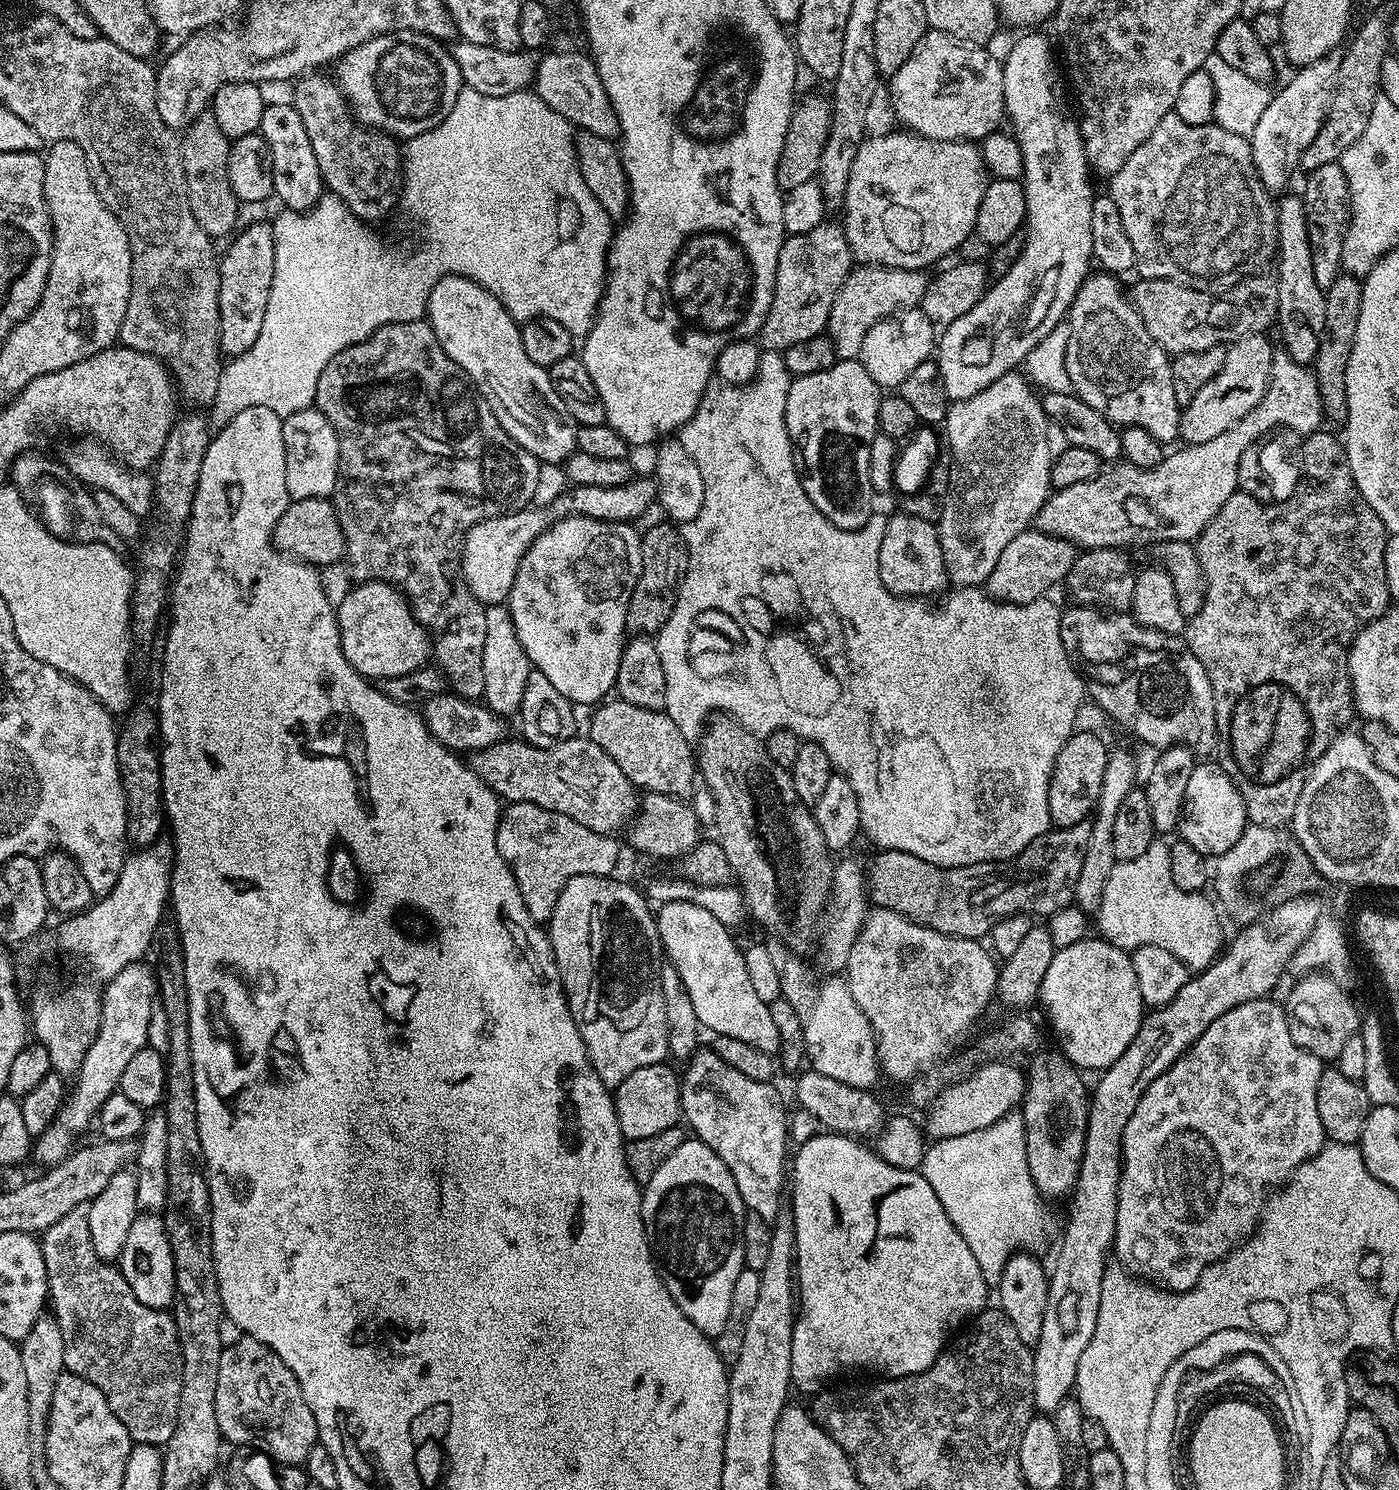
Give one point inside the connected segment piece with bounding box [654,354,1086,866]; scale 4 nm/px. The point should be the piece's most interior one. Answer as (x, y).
(985, 696)

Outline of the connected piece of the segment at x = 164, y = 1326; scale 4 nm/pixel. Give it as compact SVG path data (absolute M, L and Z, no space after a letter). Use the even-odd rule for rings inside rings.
M79 1204L70 1210L54 1226L50 1226L39 1237L40 1249L46 1262L46 1274L48 1275L48 1294L50 1297L50 1312L55 1316L58 1326L62 1330L62 1342L64 1343L64 1366L67 1371L73 1372L75 1376L86 1378L110 1402L110 1410L118 1414L118 1422L126 1426L126 1430L137 1444L155 1444L157 1446L167 1445L170 1434L174 1434L174 1426L178 1418L178 1402L180 1401L180 1391L182 1390L182 1358L180 1357L180 1339L176 1329L176 1318L171 1311L164 1308L151 1308L134 1298L134 1290L130 1290L124 1275L120 1273L119 1267L105 1262L97 1256L94 1250L94 1242L90 1242L90 1222L88 1221L88 1204Z

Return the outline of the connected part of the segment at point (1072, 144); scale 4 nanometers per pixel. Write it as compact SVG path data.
M1032 30L1032 31L1029 31L1029 32L1028 32L1028 33L1027 33L1027 34L1024 34L1024 35L1021 35L1021 36L1024 36L1024 37L1022 37L1022 38L1021 38L1021 40L1020 40L1020 41L1018 41L1018 42L1017 42L1017 44L1016 44L1016 45L1014 45L1014 46L1013 46L1013 48L1012 48L1012 53L1010 53L1010 54L1009 54L1009 56L1008 56L1008 57L1006 57L1006 58L1005 58L1005 57L1003 57L1003 60L1002 60L1002 63L1003 63L1003 65L1004 65L1004 110L1005 110L1005 113L1007 113L1007 115L1008 115L1008 116L1009 116L1009 117L1010 117L1010 124L1011 124L1011 120L1012 120L1012 128L1013 128L1013 129L1012 129L1012 128L1011 128L1011 131L1012 131L1012 132L1013 132L1013 133L1014 133L1014 137L1015 137L1015 139L1016 139L1016 142L1017 142L1017 144L1018 144L1018 146L1019 146L1019 147L1020 147L1020 148L1021 148L1021 158L1022 158L1022 162L1023 162L1023 163L1024 163L1024 168L1023 168L1023 173L1022 173L1022 183L1023 183L1023 186L1024 186L1024 192L1025 192L1025 210L1026 210L1026 212L1027 212L1027 219L1026 219L1026 227L1025 227L1025 228L1024 228L1024 229L1023 229L1023 232L1022 232L1022 235L1023 235L1023 237L1024 237L1024 249L1023 249L1023 250L1022 250L1022 251L1021 251L1021 252L1020 252L1020 253L1019 253L1019 254L1018 254L1018 258L1017 258L1017 259L1016 259L1016 261L1015 261L1015 262L1014 262L1014 266L1010 266L1010 267L1009 267L1009 268L1007 268L1007 269L1006 269L1006 270L1005 270L1005 271L1004 271L1004 272L1003 272L1003 274L1002 274L1002 275L1001 275L1001 276L1000 276L1000 277L999 277L999 279L997 279L997 280L1000 280L1000 281L998 281L998 282L997 282L997 284L996 284L996 281L995 281L995 283L993 283L993 284L992 284L992 285L991 285L991 287L989 287L989 288L988 288L988 289L987 289L987 291L985 291L985 294L984 294L984 296L983 296L983 298L981 298L981 300L980 300L980 301L979 301L979 302L978 302L978 303L977 303L977 304L975 304L975 305L974 305L974 307L973 307L973 308L971 308L971 309L970 309L970 310L966 310L966 314L962 314L962 318L954 318L954 322L950 322L950 323L949 323L949 324L947 324L947 326L946 326L946 327L945 327L945 328L944 328L944 329L943 329L943 331L941 331L941 332L940 332L940 333L939 333L939 336L938 336L938 347L937 347L937 348L936 348L936 349L935 349L935 352L934 352L934 359L935 359L935 362L936 362L936 365L937 365L937 366L938 366L938 367L939 367L939 368L940 368L940 380L941 380L941 382L943 382L943 383L944 383L944 392L945 392L945 393L946 393L946 394L947 394L947 396L948 396L948 398L949 398L949 401L952 401L952 402L955 402L955 401L958 401L958 400L968 400L968 399L969 399L969 398L970 398L970 397L971 397L971 396L973 396L973 395L974 395L974 394L978 394L978 393L979 393L979 392L981 392L981 391L982 391L982 390L986 390L986 386L990 386L990 382L998 382L998 378L1002 378L1002 377L1003 377L1003 376L1005 376L1005 374L1006 374L1006 373L1008 373L1008 372L1011 372L1011 371L1013 371L1013 370L1016 370L1016 369L1019 369L1019 368L1020 368L1020 367L1021 367L1021 365L1023 365L1023 362L1024 362L1024 360L1025 360L1025 358L1026 358L1026 357L1028 357L1028 355L1029 355L1029 354L1030 354L1030 350L1034 350L1034 346L1038 346L1038 342L1042 342L1042 338L1046 338L1046 334L1050 334L1050 330L1054 330L1054 326L1058 326L1058 325L1059 325L1059 324L1061 324L1061 323L1062 323L1062 321L1063 321L1063 320L1064 320L1064 319L1065 319L1065 317L1067 317L1067 315L1068 315L1068 310L1069 310L1069 308L1071 308L1071 306L1072 306L1072 303L1073 303L1073 302L1074 302L1074 298L1075 298L1075 297L1076 297L1076 295L1077 295L1077 294L1078 294L1078 290L1079 290L1079 289L1080 289L1080 288L1081 288L1081 286L1082 286L1082 285L1083 285L1083 284L1084 284L1084 282L1085 282L1085 280L1087 280L1087 279L1088 279L1088 277L1089 277L1089 275L1090 275L1090 269L1088 269L1088 264L1089 264L1089 265L1091 265L1091 264L1092 264L1092 263L1093 263L1093 259L1092 259L1092 243L1091 243L1091 242L1090 242L1090 210L1091 210L1091 209L1092 209L1092 202L1093 202L1093 199L1094 199L1094 191L1093 191L1093 192L1092 192L1092 180L1093 180L1093 177L1092 177L1092 176L1091 176L1091 175L1090 175L1090 169L1089 169L1089 166L1088 166L1088 159L1087 159L1087 158L1086 158L1086 150L1085 150L1085 149L1084 149L1084 139L1083 139L1083 138L1082 138L1082 134L1081 134L1081 133L1080 133L1080 126L1079 126L1079 123L1078 123L1078 120L1077 120L1077 117L1076 117L1076 116L1075 116L1075 115L1073 115L1073 116L1068 116L1068 108L1067 108L1067 106L1066 106L1066 105L1064 105L1064 96L1063 96L1063 94L1062 94L1062 93L1060 93L1060 92L1059 92L1059 88L1060 88L1060 76L1061 76L1061 80L1062 80L1062 72L1061 72L1061 69L1060 69L1060 68L1059 68L1059 67L1058 67L1058 64L1057 64L1057 68L1058 68L1058 69L1056 69L1056 64L1055 64L1055 62L1054 62L1054 61L1052 61L1052 52L1053 52L1053 56L1054 56L1054 48L1053 48L1053 45L1052 45L1052 44L1051 44L1051 43L1050 43L1050 40L1049 40L1049 44L1050 44L1050 45L1048 45L1048 40L1047 40L1047 38L1046 38L1046 37L1044 37L1044 36L1039 36L1039 34L1038 34L1038 33L1036 33L1036 32L1039 32L1039 31L1036 31L1036 30Z

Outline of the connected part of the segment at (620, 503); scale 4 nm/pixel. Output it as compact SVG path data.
M634 478L628 484L614 486L613 488L603 488L602 486L569 487L558 498L554 498L554 502L550 502L550 506L546 506L545 508L529 506L520 511L508 512L502 516L492 517L489 520L478 522L472 529L465 532L464 546L460 550L459 575L463 576L464 585L468 587L470 594L474 594L474 598L478 598L480 604L487 606L490 604L505 603L510 594L510 590L514 586L514 576L518 574L518 566L522 562L526 550L530 550L533 542L535 542L551 524L567 516L589 516L595 520L612 520L615 524L636 522L636 519L638 519L651 504L653 507L655 500L656 485L651 479L640 480L640 478Z

